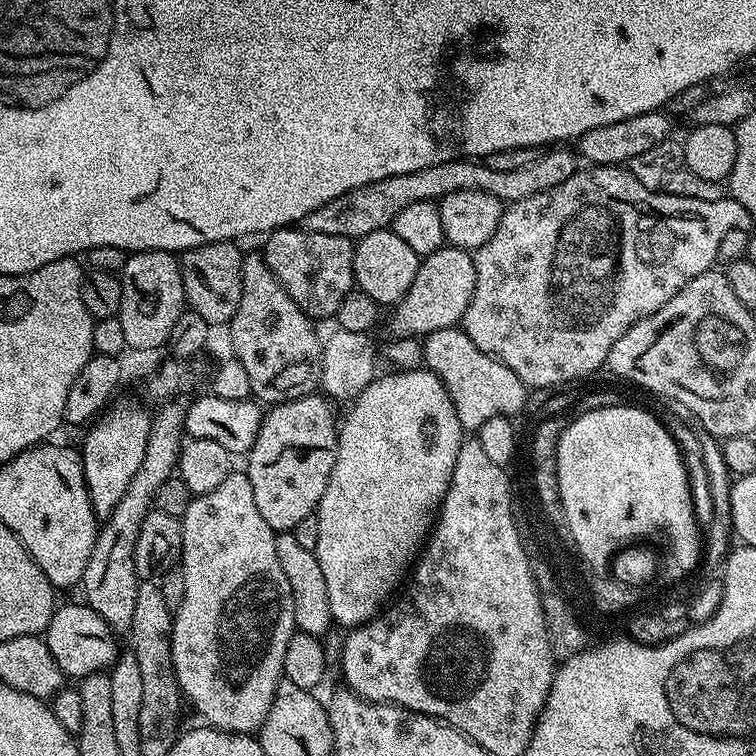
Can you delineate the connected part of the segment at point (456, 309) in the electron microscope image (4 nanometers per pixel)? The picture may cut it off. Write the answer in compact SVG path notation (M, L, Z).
M451 246L423 257L410 290L391 309L391 335L396 338L423 338L434 330L457 327L463 321L466 306L470 306L470 298L474 294L476 275L472 257L469 249Z

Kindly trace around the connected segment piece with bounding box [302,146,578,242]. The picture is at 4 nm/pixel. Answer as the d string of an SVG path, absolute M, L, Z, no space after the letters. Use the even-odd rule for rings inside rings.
M552 146L541 151L534 162L519 170L494 170L476 158L461 158L450 162L438 162L434 166L426 166L422 170L410 170L410 174L394 174L394 178L382 178L378 182L370 182L366 186L358 186L358 190L350 190L346 194L338 194L326 206L318 206L318 210L310 210L302 221L305 232L314 234L334 234L347 236L355 242L361 236L374 230L388 228L398 218L398 213L406 210L410 202L440 201L446 194L454 194L458 190L482 190L486 194L494 194L502 202L511 202L530 198L530 194L542 194L542 190L550 190L574 175L578 169L578 156L571 147Z

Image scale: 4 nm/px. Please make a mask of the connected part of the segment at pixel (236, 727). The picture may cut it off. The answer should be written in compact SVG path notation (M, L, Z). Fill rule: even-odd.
M233 470L225 481L205 496L193 496L188 509L182 517L182 554L179 567L184 569L186 578L186 598L182 598L182 606L175 609L172 617L172 661L174 674L180 687L183 699L192 703L192 708L201 716L205 725L220 728L224 732L259 733L260 727L266 722L266 714L270 714L270 706L276 697L276 688L280 685L284 674L286 646L290 646L290 638L297 631L294 622L294 598L290 594L290 582L286 582L286 574L282 574L282 566L278 566L278 550L276 549L277 533L258 514L258 506L254 503L254 486L250 486L247 471Z

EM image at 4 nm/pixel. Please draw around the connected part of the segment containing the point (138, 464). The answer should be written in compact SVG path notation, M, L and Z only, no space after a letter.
M118 404L109 407L91 425L93 428L84 440L84 448L82 447L84 481L88 487L88 497L92 509L100 518L107 518L114 514L115 506L118 502L122 502L130 482L143 466L151 434L153 420L151 411L147 412L140 404Z

